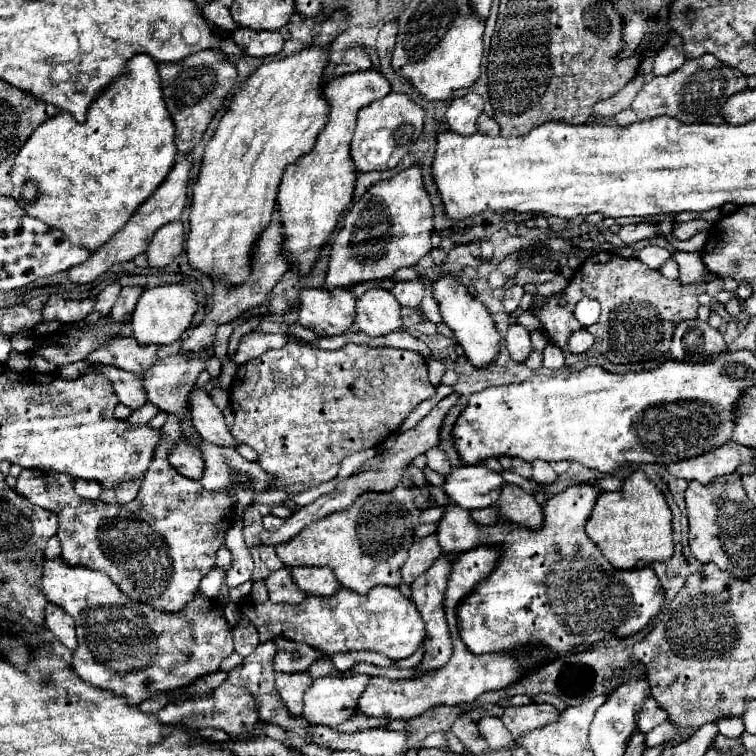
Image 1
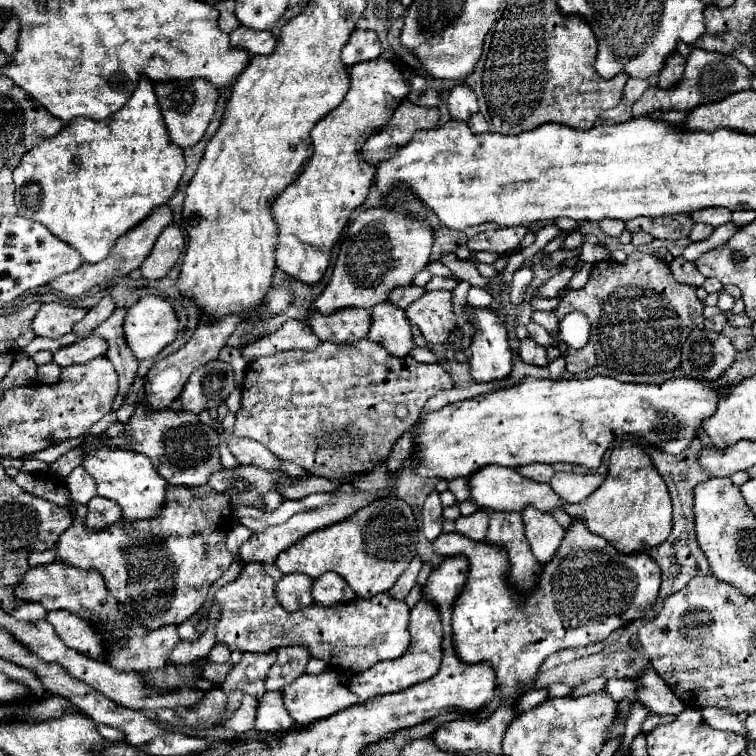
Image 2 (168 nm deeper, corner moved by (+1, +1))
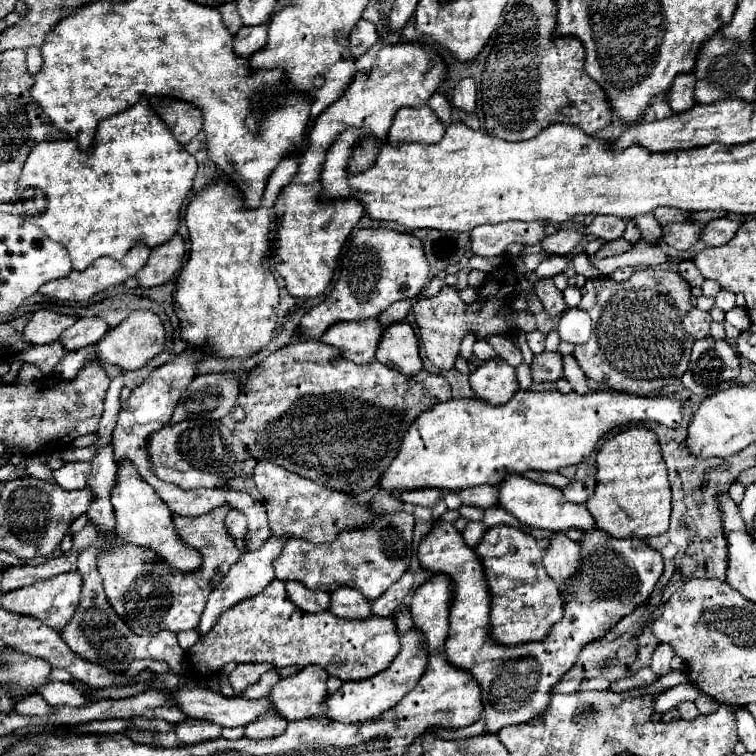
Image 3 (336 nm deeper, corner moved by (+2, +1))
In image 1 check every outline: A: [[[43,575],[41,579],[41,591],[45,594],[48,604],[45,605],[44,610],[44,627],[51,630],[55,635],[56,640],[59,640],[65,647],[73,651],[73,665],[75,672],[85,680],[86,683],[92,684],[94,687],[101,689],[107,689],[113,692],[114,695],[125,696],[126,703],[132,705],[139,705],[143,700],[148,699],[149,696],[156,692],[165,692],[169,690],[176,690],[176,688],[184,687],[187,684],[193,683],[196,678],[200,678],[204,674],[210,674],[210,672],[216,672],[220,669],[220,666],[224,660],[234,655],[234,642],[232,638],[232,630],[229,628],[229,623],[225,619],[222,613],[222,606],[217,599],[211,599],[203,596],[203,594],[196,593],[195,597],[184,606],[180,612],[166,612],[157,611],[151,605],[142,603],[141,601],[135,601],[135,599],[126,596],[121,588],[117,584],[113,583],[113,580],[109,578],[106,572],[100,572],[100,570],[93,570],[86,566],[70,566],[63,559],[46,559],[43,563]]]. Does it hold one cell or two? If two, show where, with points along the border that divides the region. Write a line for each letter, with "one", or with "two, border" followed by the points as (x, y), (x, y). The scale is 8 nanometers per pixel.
A: two, border (48, 602), (59, 605), (73, 618), (77, 643), (73, 651)

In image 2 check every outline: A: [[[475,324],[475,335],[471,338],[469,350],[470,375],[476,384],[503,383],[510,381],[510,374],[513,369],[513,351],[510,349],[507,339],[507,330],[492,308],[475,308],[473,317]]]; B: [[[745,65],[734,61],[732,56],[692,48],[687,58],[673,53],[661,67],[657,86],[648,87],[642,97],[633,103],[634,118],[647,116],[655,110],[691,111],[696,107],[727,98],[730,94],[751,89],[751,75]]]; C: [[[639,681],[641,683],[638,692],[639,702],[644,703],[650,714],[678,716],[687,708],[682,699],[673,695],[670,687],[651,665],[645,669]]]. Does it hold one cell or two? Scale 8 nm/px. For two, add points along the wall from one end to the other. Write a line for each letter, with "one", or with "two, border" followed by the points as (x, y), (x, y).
A: one
B: two, border (687, 58), (683, 74), (678, 82), (670, 88), (656, 86)
C: one

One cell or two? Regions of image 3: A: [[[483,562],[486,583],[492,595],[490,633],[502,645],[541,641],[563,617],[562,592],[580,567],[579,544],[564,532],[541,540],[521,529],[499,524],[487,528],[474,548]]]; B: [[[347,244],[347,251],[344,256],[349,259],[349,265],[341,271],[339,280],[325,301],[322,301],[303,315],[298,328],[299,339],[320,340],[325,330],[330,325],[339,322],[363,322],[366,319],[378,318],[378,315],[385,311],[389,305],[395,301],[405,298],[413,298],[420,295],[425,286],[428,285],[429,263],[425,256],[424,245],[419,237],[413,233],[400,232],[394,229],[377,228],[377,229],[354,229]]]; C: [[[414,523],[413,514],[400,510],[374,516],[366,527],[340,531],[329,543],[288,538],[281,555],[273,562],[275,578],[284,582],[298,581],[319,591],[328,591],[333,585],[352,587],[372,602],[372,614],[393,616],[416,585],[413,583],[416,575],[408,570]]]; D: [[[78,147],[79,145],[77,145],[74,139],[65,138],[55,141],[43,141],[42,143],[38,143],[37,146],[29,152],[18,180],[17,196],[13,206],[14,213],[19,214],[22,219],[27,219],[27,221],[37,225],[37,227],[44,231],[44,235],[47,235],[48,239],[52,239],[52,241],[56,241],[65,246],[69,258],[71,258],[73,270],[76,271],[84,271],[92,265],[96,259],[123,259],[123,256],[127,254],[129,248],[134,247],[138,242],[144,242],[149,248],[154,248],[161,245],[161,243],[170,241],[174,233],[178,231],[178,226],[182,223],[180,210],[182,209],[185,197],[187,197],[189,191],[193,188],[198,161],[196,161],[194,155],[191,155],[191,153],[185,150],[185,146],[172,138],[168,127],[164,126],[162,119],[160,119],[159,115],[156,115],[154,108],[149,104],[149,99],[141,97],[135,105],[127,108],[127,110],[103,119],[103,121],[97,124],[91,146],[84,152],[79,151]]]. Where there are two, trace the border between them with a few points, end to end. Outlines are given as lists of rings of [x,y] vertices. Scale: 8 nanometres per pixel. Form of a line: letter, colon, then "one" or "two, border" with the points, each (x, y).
A: two, border (548, 538), (546, 548), (542, 554), (542, 564), (544, 570), (561, 592)
B: one
C: two, border (407, 569), (378, 597), (371, 601)
D: one

